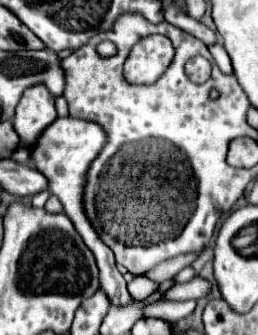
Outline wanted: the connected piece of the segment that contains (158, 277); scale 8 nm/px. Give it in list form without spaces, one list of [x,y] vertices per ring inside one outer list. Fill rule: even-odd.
[[[184,254],[184,256],[176,256],[176,258],[170,258],[170,260],[166,260],[166,262],[162,262],[162,264],[154,266],[152,270],[144,272],[142,276],[150,278],[152,282],[162,284],[164,280],[174,278],[174,276],[176,276],[176,274],[178,274],[182,268],[190,266],[190,264],[192,264],[196,258],[198,258],[198,254]]]

